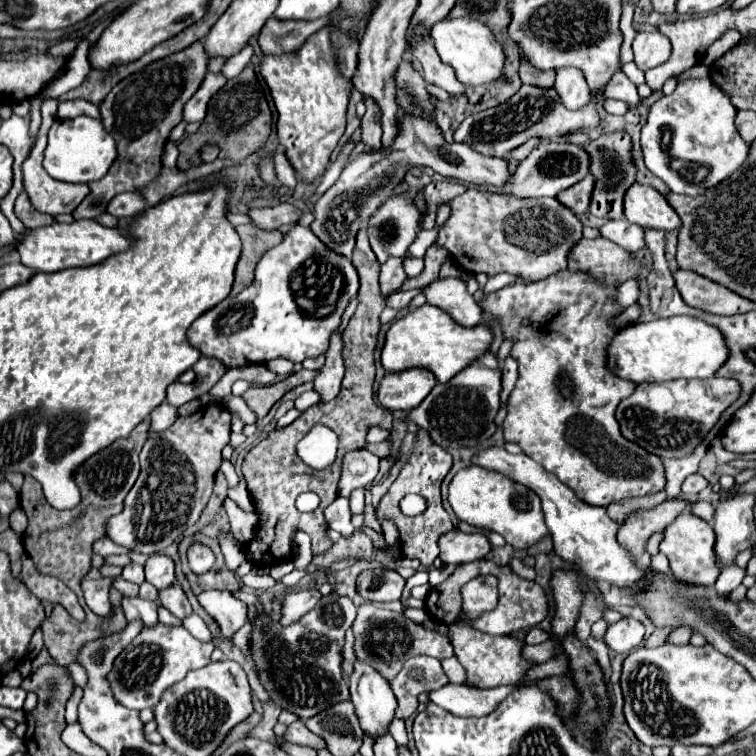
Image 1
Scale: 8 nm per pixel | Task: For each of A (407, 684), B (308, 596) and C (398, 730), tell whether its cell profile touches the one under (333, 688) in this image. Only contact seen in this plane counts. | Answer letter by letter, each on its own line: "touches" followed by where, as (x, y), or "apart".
A: apart
B: touches (300, 616)
C: apart

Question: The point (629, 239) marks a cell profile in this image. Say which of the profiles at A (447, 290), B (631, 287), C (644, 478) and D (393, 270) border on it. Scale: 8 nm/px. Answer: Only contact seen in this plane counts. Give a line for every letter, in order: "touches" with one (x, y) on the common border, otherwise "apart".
A: apart
B: apart
C: apart
D: apart

